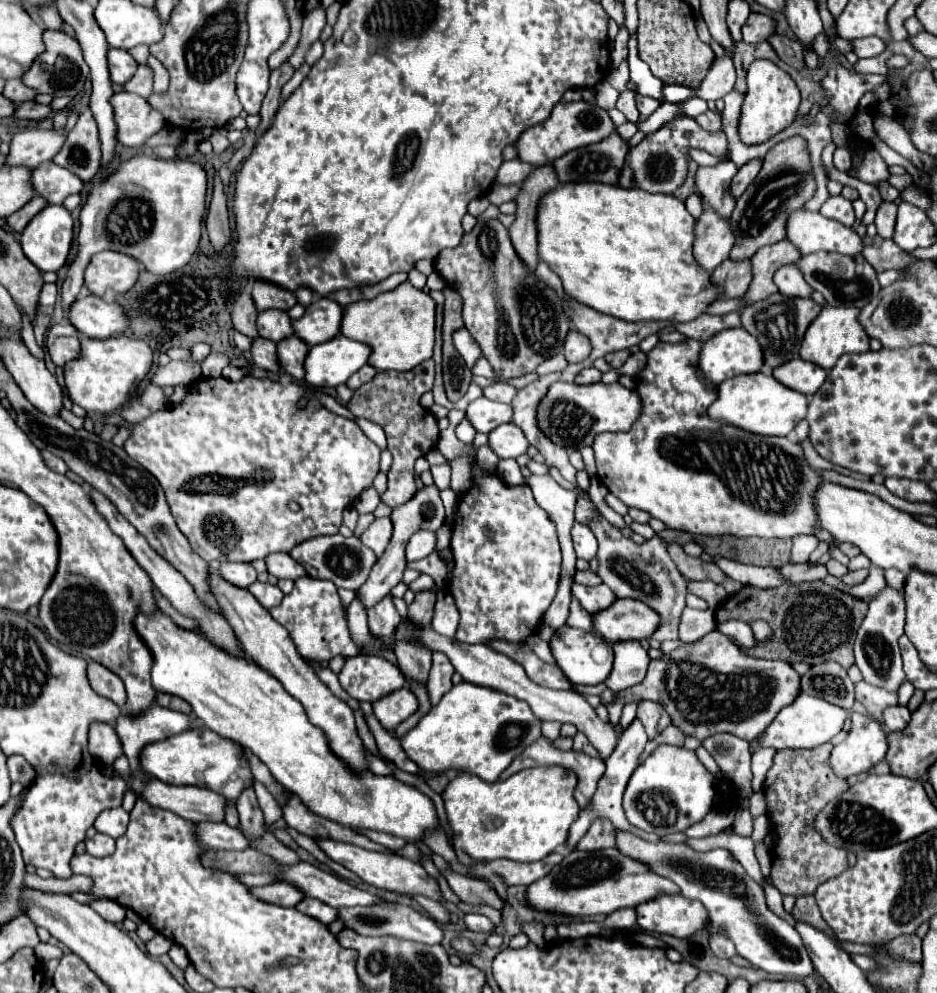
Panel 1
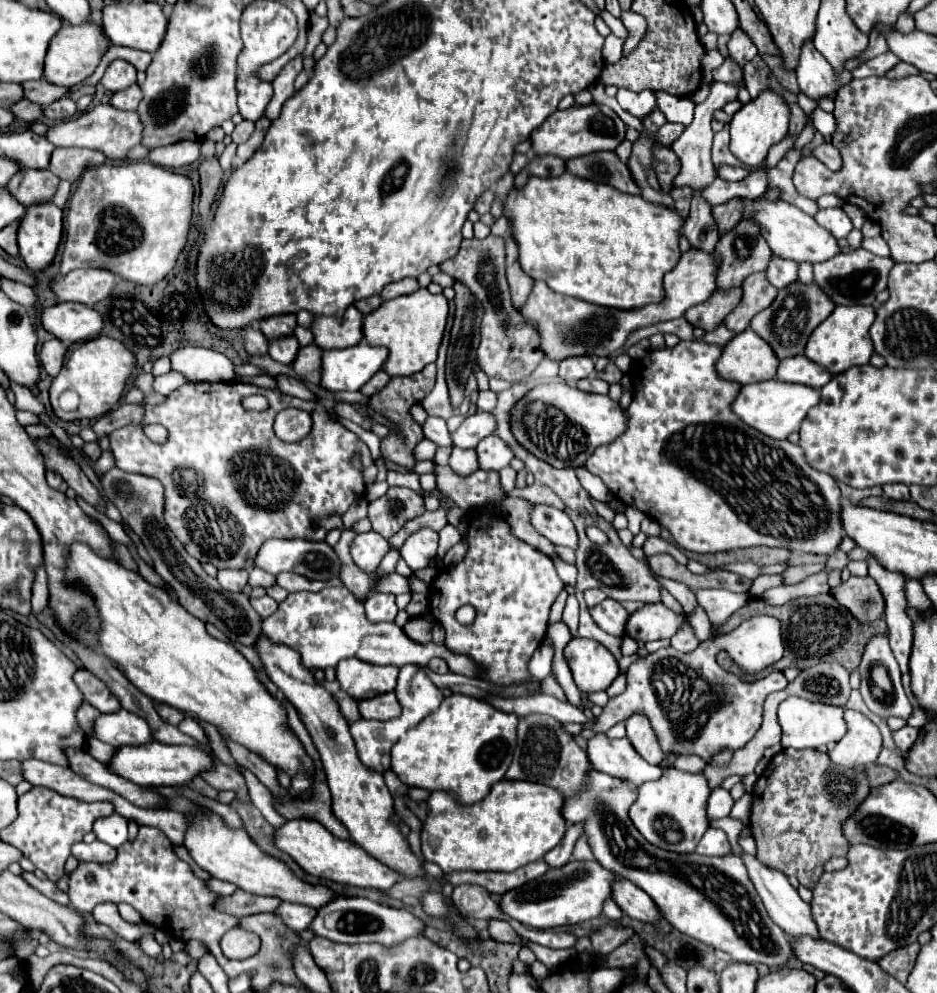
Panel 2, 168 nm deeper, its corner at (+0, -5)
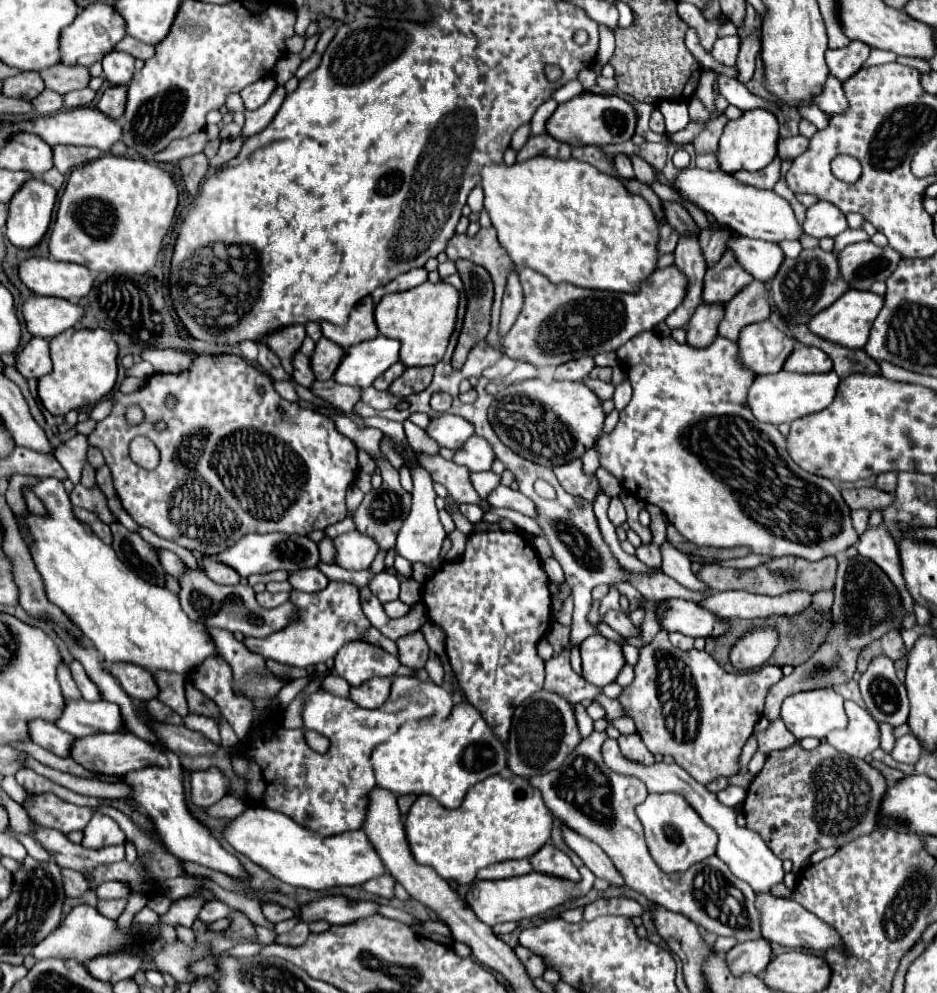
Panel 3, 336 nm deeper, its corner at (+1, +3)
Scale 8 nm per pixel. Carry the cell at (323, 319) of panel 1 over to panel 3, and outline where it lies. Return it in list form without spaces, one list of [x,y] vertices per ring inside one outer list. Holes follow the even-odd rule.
[[[365,297],[353,311],[349,317],[349,323],[345,327],[333,327],[331,323],[321,323],[323,329],[323,337],[327,337],[329,341],[349,349],[355,343],[363,343],[369,341],[373,337],[379,335],[377,325],[375,325],[375,317],[373,317],[373,297]]]

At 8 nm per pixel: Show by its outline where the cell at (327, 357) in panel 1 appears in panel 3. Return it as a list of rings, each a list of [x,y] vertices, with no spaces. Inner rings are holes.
[[[375,337],[371,341],[357,343],[347,349],[341,367],[337,367],[335,381],[369,381],[369,383],[347,383],[353,387],[371,387],[373,381],[383,375],[393,363],[399,361],[399,347],[397,339],[389,337]]]

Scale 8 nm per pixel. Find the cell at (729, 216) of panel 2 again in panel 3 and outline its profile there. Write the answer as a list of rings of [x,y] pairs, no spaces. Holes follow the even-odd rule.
[[[701,229],[699,245],[707,267],[713,267],[721,259],[721,255],[725,253],[725,239],[729,239],[729,235],[729,229]]]

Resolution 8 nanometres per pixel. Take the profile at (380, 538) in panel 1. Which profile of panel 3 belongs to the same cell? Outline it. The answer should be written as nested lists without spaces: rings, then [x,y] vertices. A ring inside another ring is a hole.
[[[355,531],[335,537],[333,545],[335,545],[335,563],[351,571],[369,569],[371,561],[377,555],[377,545],[373,543],[373,539],[367,539],[367,535],[357,535]]]

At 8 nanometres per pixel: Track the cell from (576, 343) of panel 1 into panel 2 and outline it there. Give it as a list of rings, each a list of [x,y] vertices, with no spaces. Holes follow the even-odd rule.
[[[586,355],[582,357],[566,357],[560,361],[560,377],[568,383],[594,375],[594,361]]]

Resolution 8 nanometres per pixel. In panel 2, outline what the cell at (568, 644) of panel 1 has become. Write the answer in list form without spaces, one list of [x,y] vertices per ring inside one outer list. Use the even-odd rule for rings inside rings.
[[[574,637],[564,649],[564,657],[578,689],[586,693],[606,691],[620,671],[614,655],[592,639]]]

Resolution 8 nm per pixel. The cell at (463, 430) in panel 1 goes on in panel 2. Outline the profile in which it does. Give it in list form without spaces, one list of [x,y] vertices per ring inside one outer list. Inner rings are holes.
[[[429,416],[426,423],[422,425],[422,429],[424,429],[424,435],[426,435],[428,439],[432,439],[434,443],[438,443],[440,447],[444,447],[444,445],[446,445],[446,447],[452,447],[452,445],[454,445],[444,419]]]

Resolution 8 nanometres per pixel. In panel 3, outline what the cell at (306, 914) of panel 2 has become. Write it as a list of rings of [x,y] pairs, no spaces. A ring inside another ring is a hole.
[[[263,905],[263,915],[269,923],[279,923],[279,921],[291,919],[293,911],[287,907],[281,907],[281,905]]]

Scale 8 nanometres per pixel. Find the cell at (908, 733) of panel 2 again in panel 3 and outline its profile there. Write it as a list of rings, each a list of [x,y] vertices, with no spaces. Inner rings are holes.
[[[903,735],[901,739],[897,739],[891,757],[895,761],[899,761],[899,763],[915,765],[919,761],[919,757],[921,757],[921,745],[913,735]]]

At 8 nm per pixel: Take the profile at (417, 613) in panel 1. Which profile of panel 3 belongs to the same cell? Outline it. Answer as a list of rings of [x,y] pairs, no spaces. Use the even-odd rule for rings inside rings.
[[[419,631],[411,633],[407,637],[401,637],[397,641],[397,649],[399,649],[401,665],[411,667],[411,669],[423,669],[425,667],[429,647],[427,647],[427,643]]]

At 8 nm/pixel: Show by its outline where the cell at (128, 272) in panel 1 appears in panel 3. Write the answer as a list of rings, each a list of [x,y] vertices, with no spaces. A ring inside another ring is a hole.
[[[29,257],[21,261],[17,273],[19,281],[35,295],[49,295],[67,301],[85,297],[93,287],[93,275],[89,269],[47,257]]]

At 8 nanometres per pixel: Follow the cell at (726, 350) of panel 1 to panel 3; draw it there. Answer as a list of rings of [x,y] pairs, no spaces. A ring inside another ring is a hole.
[[[771,319],[745,327],[739,335],[739,355],[745,367],[761,373],[779,373],[795,349],[795,341]]]

